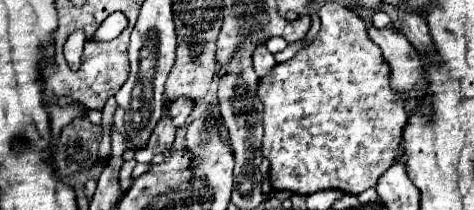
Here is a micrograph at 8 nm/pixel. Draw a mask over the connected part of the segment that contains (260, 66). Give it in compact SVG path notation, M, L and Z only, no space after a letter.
M261 45L261 47L255 49L255 53L253 53L253 67L255 67L255 73L257 73L259 79L267 77L267 75L273 71L275 65L277 65L277 61L275 61L275 57L267 51L265 45Z

